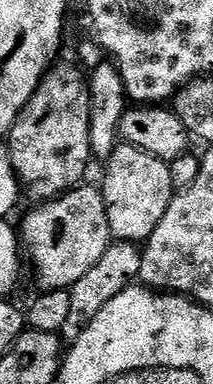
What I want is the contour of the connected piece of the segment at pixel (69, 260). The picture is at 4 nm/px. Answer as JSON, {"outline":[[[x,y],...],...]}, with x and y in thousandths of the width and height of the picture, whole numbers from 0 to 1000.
{"outline":[[[362,484],[254,521],[174,529],[169,542],[99,583],[85,612],[122,677],[169,706],[169,729],[207,755],[315,755],[333,750],[460,672],[502,651],[535,617],[498,568],[488,505],[465,487]]]}

